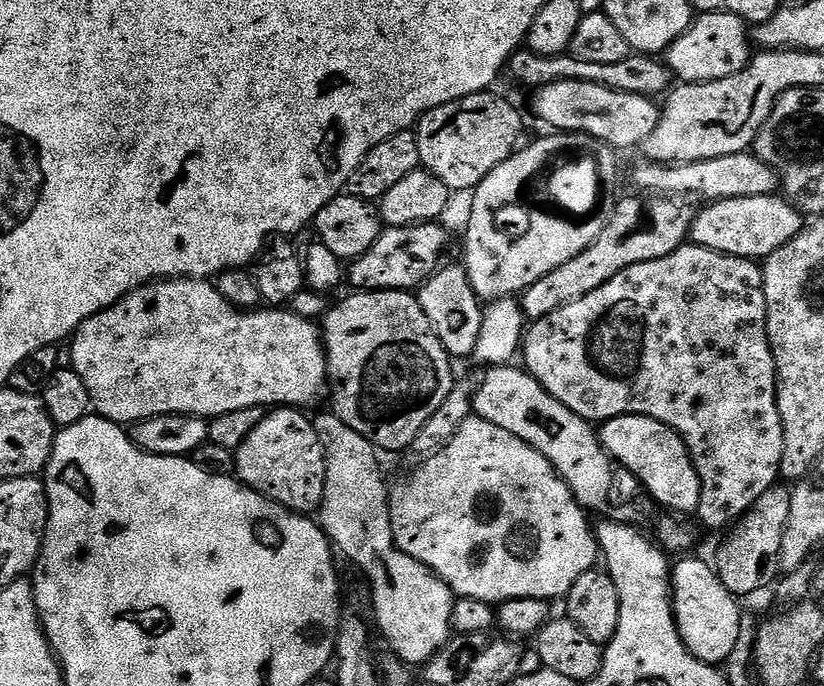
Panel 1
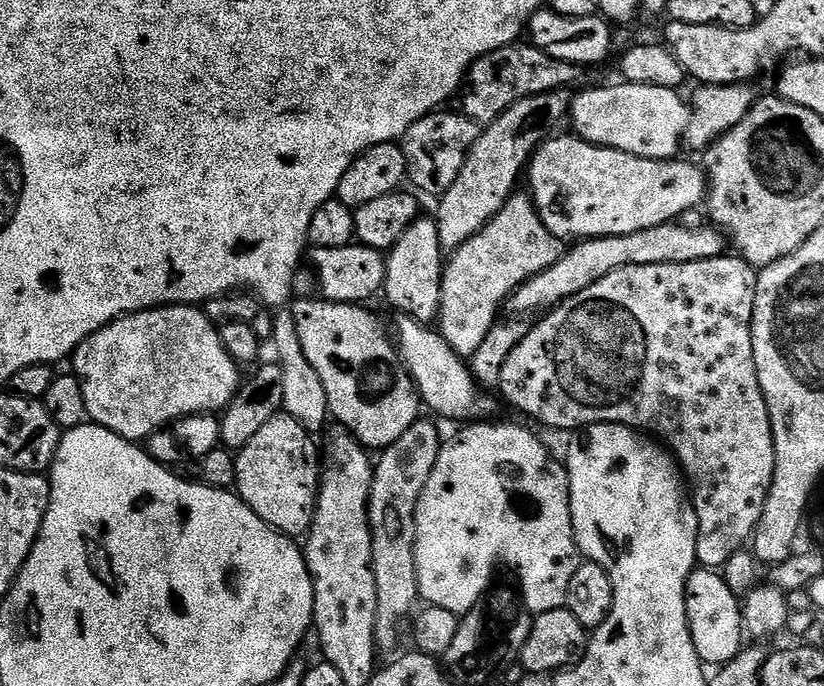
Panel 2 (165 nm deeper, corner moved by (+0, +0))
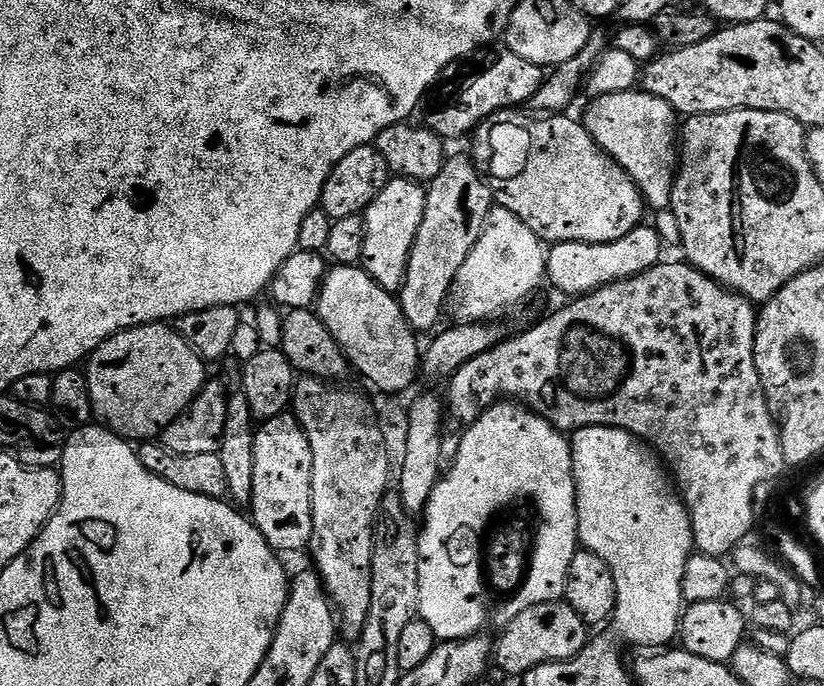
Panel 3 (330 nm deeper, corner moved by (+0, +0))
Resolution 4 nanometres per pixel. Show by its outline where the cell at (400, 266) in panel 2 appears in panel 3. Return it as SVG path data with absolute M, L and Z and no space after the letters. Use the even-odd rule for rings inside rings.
M392 178L370 202L368 209L362 213L364 218L364 245L360 255L359 267L378 286L387 292L396 294L404 286L404 279L408 273L408 259L416 241L418 230L422 226L422 218L426 210L427 191L417 181L407 178Z

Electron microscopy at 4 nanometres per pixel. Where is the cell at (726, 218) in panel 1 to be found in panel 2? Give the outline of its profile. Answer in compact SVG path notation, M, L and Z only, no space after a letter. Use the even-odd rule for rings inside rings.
M673 222L654 226L650 230L638 230L638 234L618 234L617 236L593 236L573 243L564 255L537 276L517 288L508 298L507 311L512 314L551 310L576 296L582 290L594 286L606 274L622 270L622 266L650 266L651 264L681 264L709 260L723 256L726 252L726 237L715 227L687 228L684 222Z

